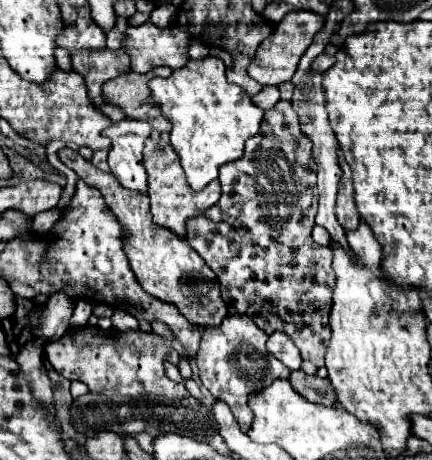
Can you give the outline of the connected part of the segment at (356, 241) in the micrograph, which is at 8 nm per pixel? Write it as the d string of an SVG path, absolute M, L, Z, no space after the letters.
M360 222L358 230L348 232L346 236L348 236L348 246L352 248L352 252L360 254L364 266L368 266L380 278L382 276L380 268L378 268L378 264L380 264L380 246L378 246L378 240L372 236L372 230L364 222Z

